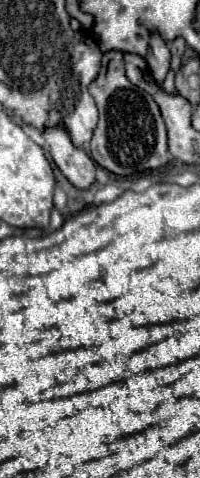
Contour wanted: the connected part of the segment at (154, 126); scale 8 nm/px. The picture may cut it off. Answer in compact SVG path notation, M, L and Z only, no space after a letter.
M108 51L102 57L102 69L90 83L90 95L96 99L100 121L90 141L90 157L104 169L120 177L136 177L148 169L168 163L166 125L156 101L132 85L124 73L124 55Z

